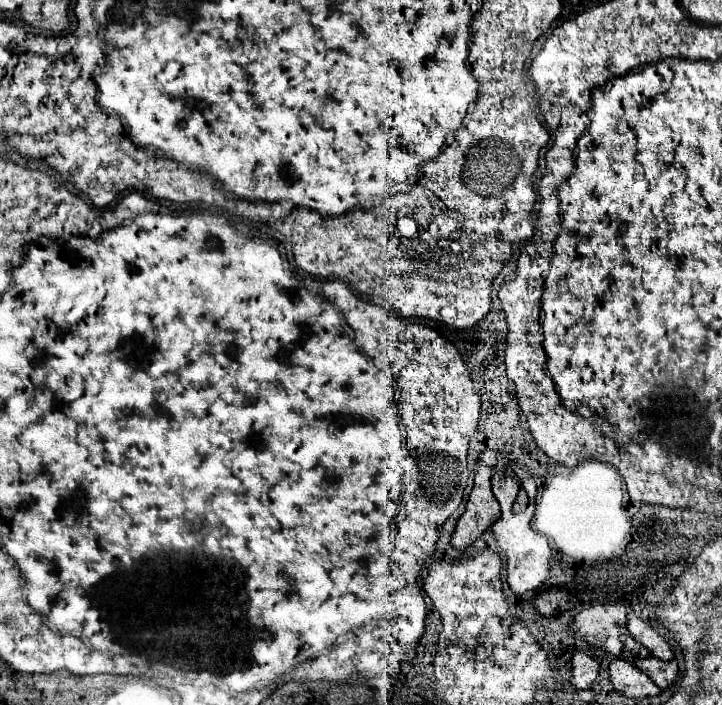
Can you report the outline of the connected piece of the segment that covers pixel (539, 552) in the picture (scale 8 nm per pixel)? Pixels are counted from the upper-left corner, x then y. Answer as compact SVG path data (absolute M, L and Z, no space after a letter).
M508 463L508 465L518 475L520 485L526 489L526 493L530 497L530 503L528 503L528 509L522 515L514 515L514 517L520 517L518 523L516 521L510 521L508 527L492 527L492 529L494 529L494 535L496 535L498 545L502 547L502 551L508 557L506 581L508 581L510 589L516 595L524 595L528 591L536 591L536 589L542 589L544 587L546 579L550 577L550 569L554 565L554 555L552 555L552 549L548 545L548 539L544 535L538 535L536 531L530 529L530 519L532 519L532 509L534 509L534 495L536 495L536 483L532 481L532 477L518 463Z

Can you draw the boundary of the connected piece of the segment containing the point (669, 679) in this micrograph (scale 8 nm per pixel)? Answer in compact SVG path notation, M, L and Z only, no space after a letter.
M656 657L638 659L634 661L660 689L668 689L678 679L678 663L676 661L662 661Z

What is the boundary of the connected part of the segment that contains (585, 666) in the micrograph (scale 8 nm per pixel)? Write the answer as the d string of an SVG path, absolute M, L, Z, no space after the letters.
M584 651L572 655L572 685L576 689L590 689L600 673L600 661Z

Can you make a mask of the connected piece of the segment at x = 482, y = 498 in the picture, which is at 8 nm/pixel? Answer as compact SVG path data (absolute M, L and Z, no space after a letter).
M478 465L466 511L458 519L456 531L452 535L452 547L456 551L464 551L466 547L470 547L488 527L496 523L496 519L500 519L500 505L490 489L490 477L492 469L486 465Z

